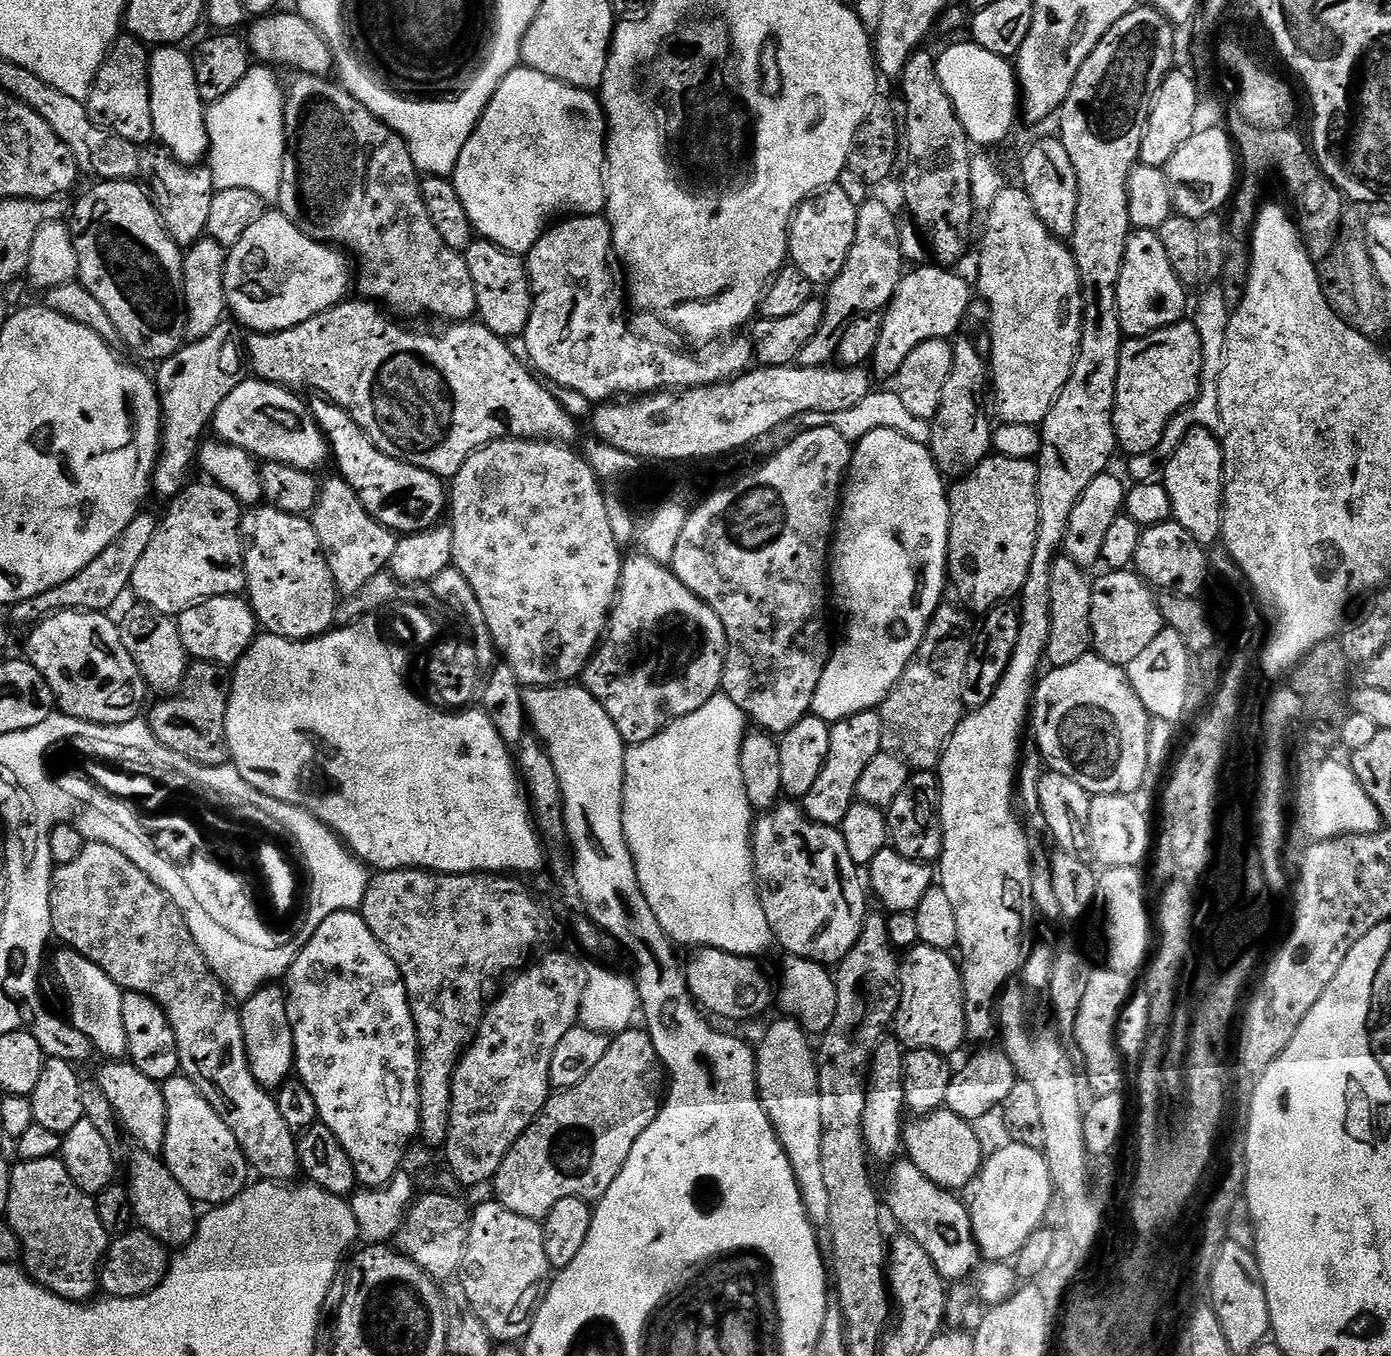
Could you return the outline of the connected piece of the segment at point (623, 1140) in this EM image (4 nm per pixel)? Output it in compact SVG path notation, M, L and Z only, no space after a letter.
M632 1026L628 1031L617 1035L615 1039L609 1043L606 1054L602 1057L602 1062L598 1062L598 1066L594 1066L594 1070L590 1070L590 1074L586 1074L586 1078L582 1078L582 1082L578 1082L578 1086L553 1095L540 1112L540 1117L520 1135L518 1142L514 1142L514 1146L506 1154L502 1166L496 1171L494 1177L494 1185L496 1184L495 1199L498 1203L506 1210L510 1210L522 1218L530 1218L531 1220L540 1222L543 1221L546 1214L550 1214L550 1210L554 1210L554 1206L557 1202L562 1202L562 1198L582 1198L589 1202L599 1201L600 1197L606 1194L606 1190L610 1190L614 1178L618 1178L618 1174L622 1170L622 1166L626 1162L630 1150L634 1150L634 1142L638 1142L638 1138L642 1138L642 1134L648 1129L650 1122L654 1122L654 1118L660 1113L662 1103L660 1076L662 1080L662 1068L656 1059L655 1053L652 1051L651 1044L648 1042L647 1031Z

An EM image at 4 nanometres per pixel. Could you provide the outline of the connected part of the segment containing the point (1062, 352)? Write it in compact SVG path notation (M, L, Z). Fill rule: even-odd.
M1005 186L994 202L987 205L986 212L988 225L980 244L980 269L976 272L974 288L978 296L980 291L981 298L992 307L990 396L996 399L996 412L1003 423L1040 426L1062 386L1066 386L1080 347L1082 293L1076 259L1069 245L1057 239L1039 220L1019 187Z

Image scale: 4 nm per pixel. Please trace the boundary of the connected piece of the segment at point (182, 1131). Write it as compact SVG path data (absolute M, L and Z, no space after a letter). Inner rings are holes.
M184 1075L172 1076L163 1081L162 1087L166 1104L163 1167L168 1168L178 1186L182 1186L197 1205L215 1206L235 1200L250 1180L248 1159L238 1146L238 1138L230 1134L230 1126L218 1118L214 1106L202 1098L200 1091Z

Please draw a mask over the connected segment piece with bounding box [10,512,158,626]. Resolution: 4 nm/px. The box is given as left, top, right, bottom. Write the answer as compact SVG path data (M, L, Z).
M141 512L132 519L130 526L126 526L126 530L122 530L122 534L118 534L118 538L114 538L114 542L110 542L110 546L106 546L106 550L102 550L102 554L98 554L98 558L94 558L94 562L90 562L90 566L86 566L86 570L70 578L70 582L62 582L62 586L54 586L34 598L23 600L21 604L11 605L11 623L35 626L56 612L107 613L112 610L108 608L114 607L123 598L124 592L126 596L129 591L134 570L138 567L142 554L146 554L146 546L150 546L150 540L154 538L157 526L157 517Z

